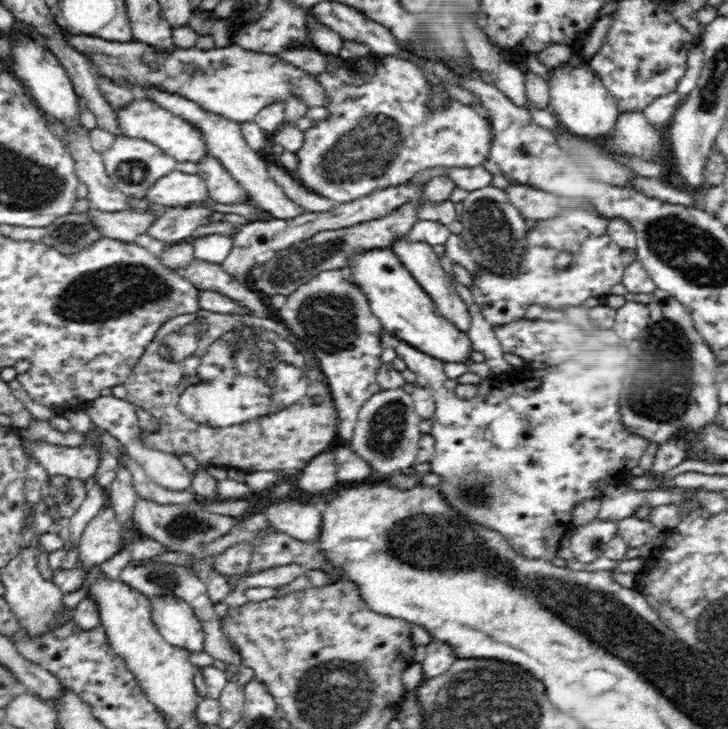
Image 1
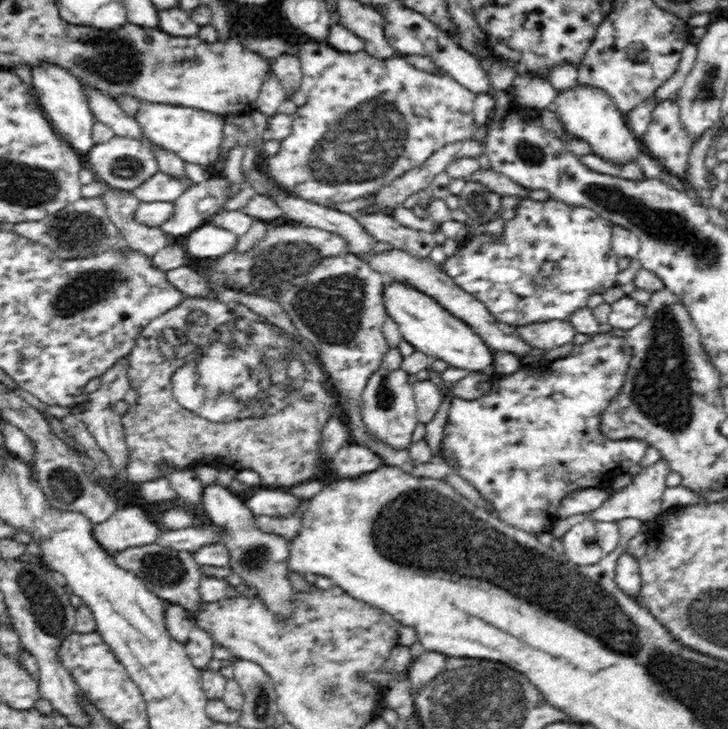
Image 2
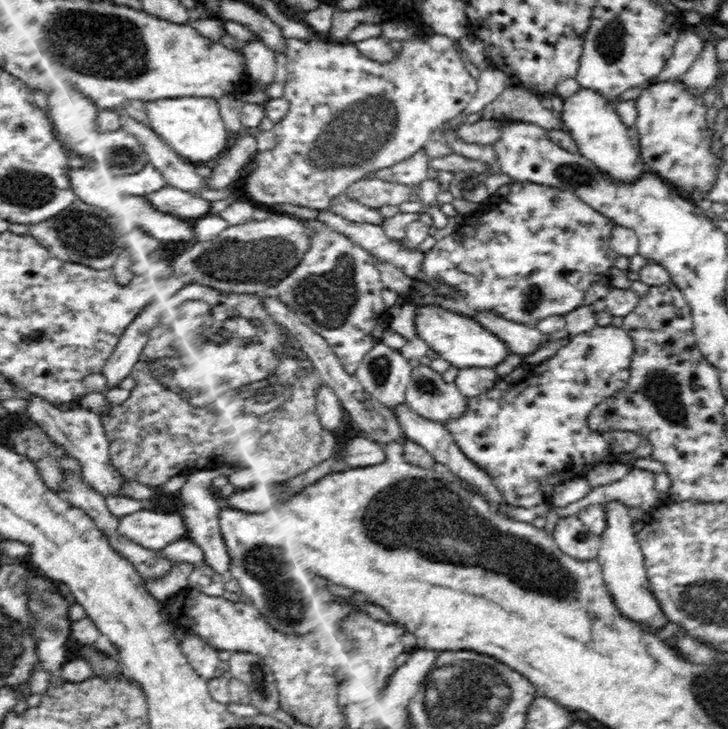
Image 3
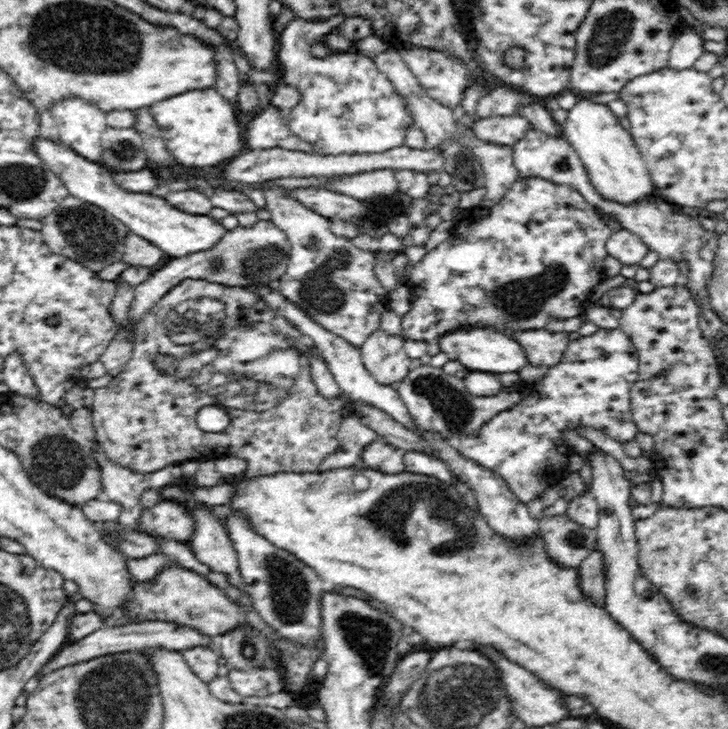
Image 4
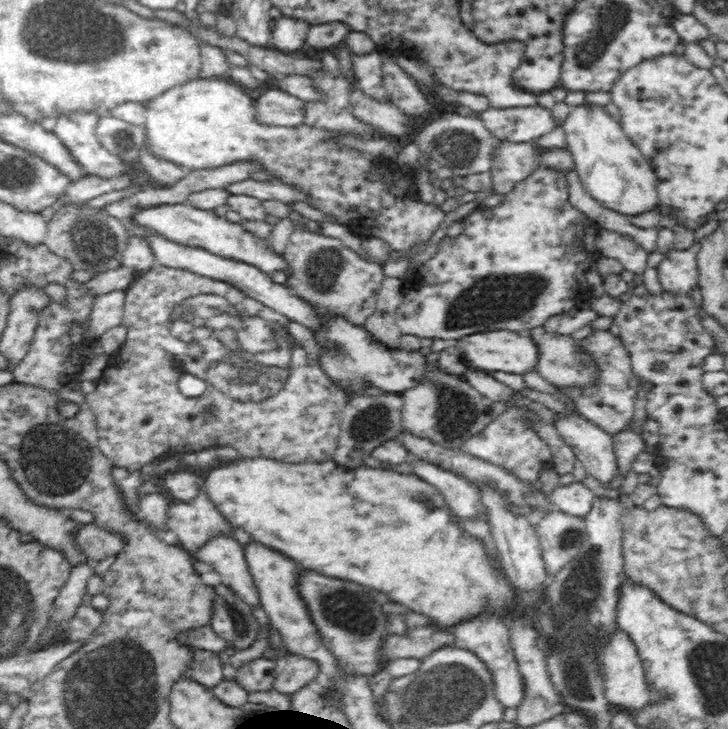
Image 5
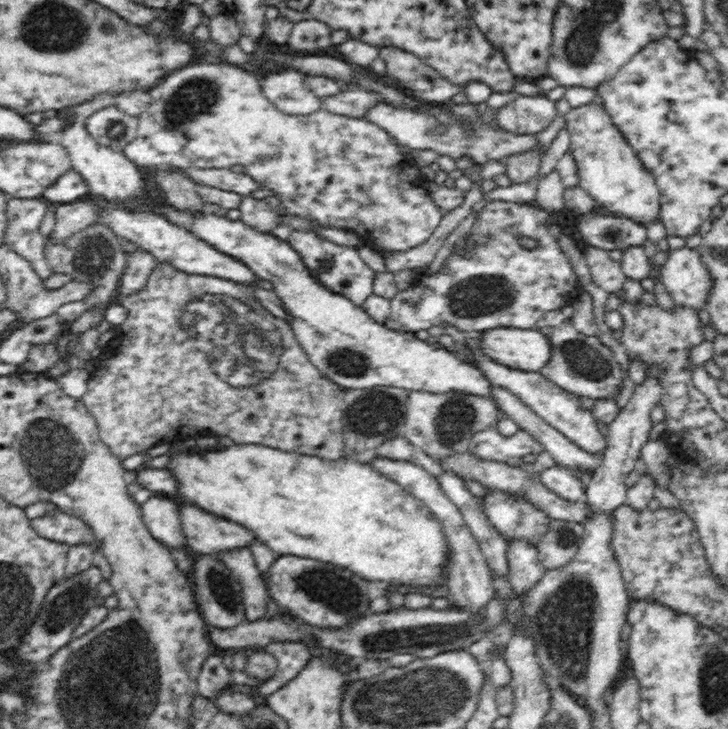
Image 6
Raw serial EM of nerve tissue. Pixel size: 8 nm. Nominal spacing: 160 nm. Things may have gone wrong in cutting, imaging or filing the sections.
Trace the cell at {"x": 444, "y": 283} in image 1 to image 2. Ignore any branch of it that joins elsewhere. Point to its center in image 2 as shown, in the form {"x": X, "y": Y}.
{"x": 382, "y": 227}

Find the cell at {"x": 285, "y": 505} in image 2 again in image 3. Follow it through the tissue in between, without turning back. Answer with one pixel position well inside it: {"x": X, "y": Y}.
{"x": 256, "y": 501}

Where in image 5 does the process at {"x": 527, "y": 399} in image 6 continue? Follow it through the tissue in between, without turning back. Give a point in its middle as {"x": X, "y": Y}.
{"x": 594, "y": 448}

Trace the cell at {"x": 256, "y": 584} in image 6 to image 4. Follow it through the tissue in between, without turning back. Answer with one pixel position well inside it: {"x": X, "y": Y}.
{"x": 211, "y": 542}

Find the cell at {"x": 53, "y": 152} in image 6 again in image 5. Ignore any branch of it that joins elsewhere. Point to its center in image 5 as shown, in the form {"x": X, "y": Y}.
{"x": 5, "y": 173}

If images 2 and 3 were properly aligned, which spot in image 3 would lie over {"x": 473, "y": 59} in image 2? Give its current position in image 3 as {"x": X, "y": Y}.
{"x": 471, "y": 55}

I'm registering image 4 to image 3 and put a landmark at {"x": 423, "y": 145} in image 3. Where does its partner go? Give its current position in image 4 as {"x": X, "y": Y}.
{"x": 425, "y": 149}

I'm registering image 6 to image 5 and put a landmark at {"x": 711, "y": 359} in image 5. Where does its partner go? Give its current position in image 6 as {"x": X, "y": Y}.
{"x": 711, "y": 359}

